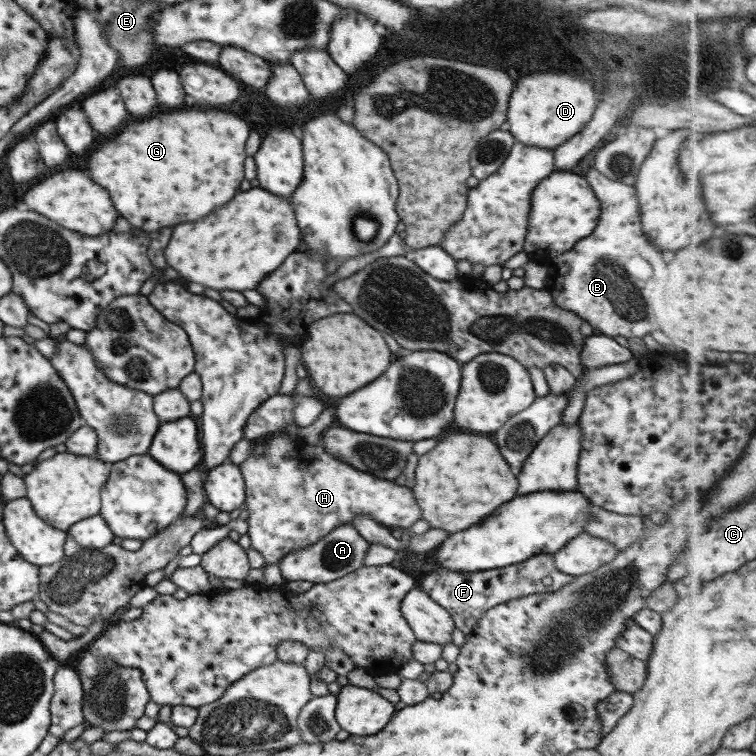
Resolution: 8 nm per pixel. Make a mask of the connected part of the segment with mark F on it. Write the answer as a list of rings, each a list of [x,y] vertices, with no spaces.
[[[542,553],[517,564],[477,572],[455,572],[439,568],[424,576],[421,590],[449,614],[455,628],[467,634],[489,608],[517,597],[553,592],[573,579],[574,576],[555,568],[552,555]]]

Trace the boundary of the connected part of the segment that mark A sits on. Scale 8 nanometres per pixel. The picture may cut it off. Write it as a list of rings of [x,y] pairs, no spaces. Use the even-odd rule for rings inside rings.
[[[351,523],[336,526],[326,535],[313,546],[291,552],[277,563],[285,582],[307,580],[313,585],[327,583],[361,568],[368,543],[361,538]]]

